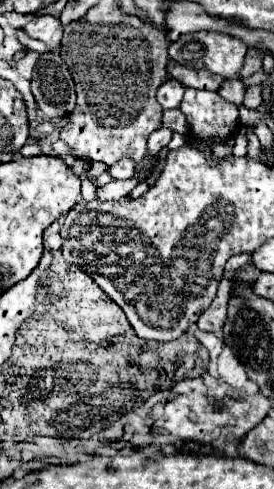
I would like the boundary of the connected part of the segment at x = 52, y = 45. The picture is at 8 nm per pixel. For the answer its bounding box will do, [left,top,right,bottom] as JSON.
[23,16,61,50]

